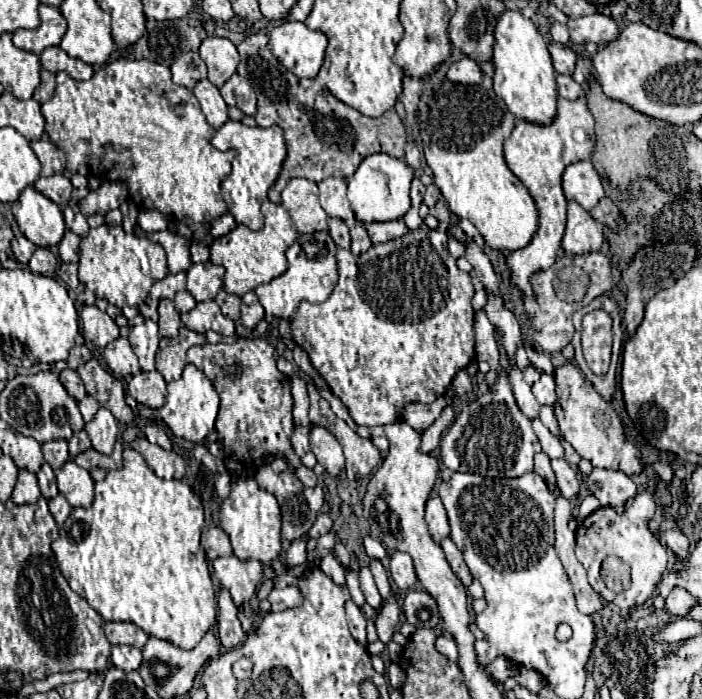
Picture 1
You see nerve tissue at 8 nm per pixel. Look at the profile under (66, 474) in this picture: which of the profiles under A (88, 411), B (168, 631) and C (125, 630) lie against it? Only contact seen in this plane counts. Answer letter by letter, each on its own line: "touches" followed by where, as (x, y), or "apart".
A: apart
B: touches (92, 502)
C: apart

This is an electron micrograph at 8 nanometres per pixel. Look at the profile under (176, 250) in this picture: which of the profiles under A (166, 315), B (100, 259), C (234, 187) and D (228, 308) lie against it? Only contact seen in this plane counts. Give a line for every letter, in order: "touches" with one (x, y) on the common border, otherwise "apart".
A: apart
B: touches (164, 251)
C: apart
D: apart

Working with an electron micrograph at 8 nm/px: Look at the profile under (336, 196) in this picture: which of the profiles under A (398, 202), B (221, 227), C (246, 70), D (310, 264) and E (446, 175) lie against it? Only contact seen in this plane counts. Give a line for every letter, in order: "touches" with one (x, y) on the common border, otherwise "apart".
A: touches (348, 199)
B: apart
C: touches (331, 177)
D: apart
E: apart

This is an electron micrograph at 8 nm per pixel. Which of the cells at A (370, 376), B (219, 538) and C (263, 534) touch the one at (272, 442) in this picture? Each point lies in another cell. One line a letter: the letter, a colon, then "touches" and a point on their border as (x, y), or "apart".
A: apart
B: apart
C: touches (231, 486)

